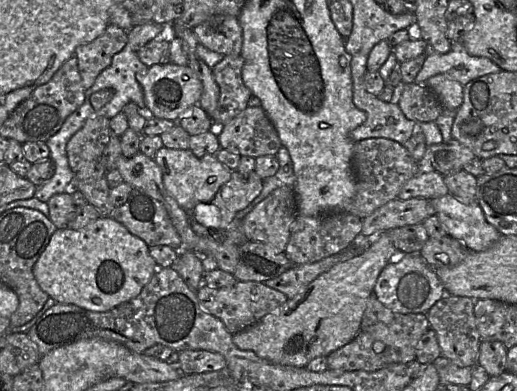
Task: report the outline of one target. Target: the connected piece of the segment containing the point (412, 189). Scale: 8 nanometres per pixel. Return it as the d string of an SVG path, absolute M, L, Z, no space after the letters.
M435 170L420 172L408 180L398 198L408 200L410 198L435 199L449 193L444 181L444 175Z

